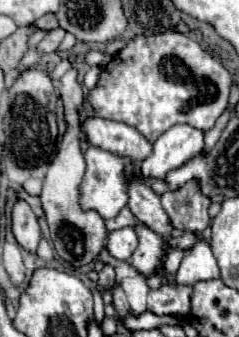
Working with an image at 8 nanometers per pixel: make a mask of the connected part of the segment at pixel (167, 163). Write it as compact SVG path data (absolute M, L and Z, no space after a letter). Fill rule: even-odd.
M175 124L161 134L149 158L143 160L143 172L147 176L165 176L171 168L179 168L191 156L197 156L205 146L205 132L189 124Z

